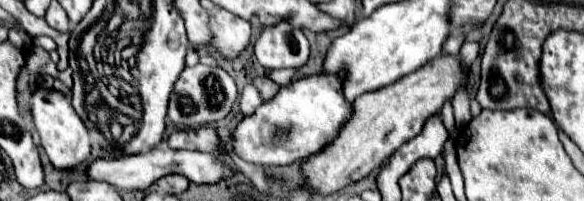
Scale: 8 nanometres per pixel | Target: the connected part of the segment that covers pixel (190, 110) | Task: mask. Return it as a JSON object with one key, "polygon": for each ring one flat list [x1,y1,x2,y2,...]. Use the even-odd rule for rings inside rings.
{"polygon":[[202,63,194,67,184,67,184,71,180,73,174,85,174,93,170,95,168,117,178,127,198,127,198,125,214,123,230,113,236,97,238,97,236,83,222,67,210,67]]}

